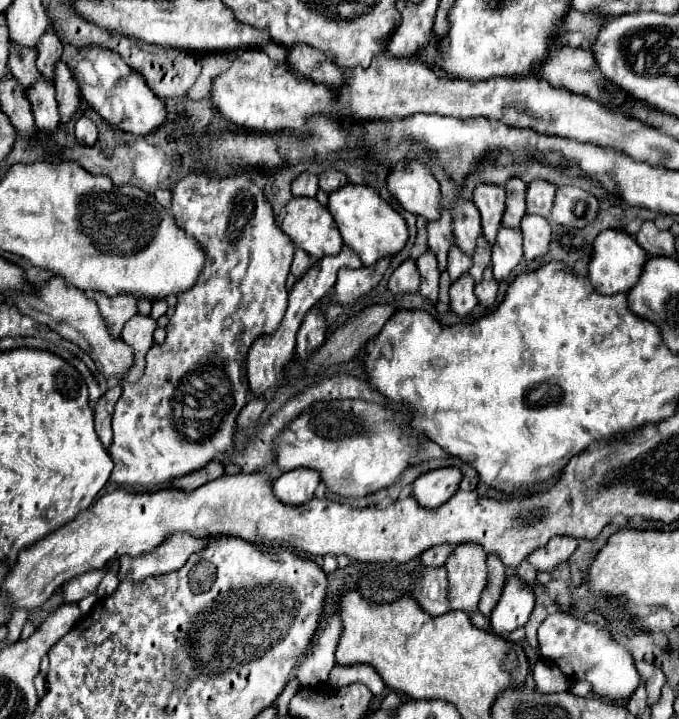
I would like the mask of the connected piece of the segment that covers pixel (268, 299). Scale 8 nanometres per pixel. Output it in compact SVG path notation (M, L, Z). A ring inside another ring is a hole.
M189 174L187 178L183 178L175 188L173 188L173 206L171 206L171 216L175 218L175 224L179 228L183 228L187 234L191 234L205 250L207 250L207 264L203 268L203 272L199 274L197 282L193 288L189 288L187 292L181 292L177 296L177 308L175 314L169 318L167 324L167 338L163 344L151 346L151 350L147 352L147 366L145 366L145 374L137 384L127 384L123 386L123 394L115 406L115 414L113 414L113 444L109 446L109 456L115 462L115 468L111 472L109 482L115 486L129 486L129 488L157 488L163 484L171 484L173 480L187 476L191 472L201 470L203 466L207 466L209 462L217 460L221 454L229 452L233 448L233 436L235 436L235 420L241 412L241 408L247 404L247 374L245 374L245 362L247 362L247 352L253 346L253 342L257 340L257 336L267 336L273 334L279 324L281 318L285 314L287 308L287 288L285 288L285 280L289 276L289 268L291 268L291 260L293 260L293 244L289 242L289 238L277 228L275 218L273 218L273 210L269 206L269 202L263 196L263 190L257 188L249 176L233 176L233 178L215 178L215 176L207 176L207 174Z

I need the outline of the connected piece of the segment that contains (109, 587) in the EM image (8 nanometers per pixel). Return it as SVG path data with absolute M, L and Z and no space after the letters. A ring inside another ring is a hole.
M109 570L109 572L105 574L105 578L103 578L103 582L101 582L101 584L99 584L99 588L97 588L97 598L105 598L105 596L113 594L117 586L119 586L117 570Z

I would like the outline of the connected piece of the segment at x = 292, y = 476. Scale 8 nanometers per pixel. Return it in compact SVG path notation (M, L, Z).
M295 468L295 470L283 472L273 482L273 492L281 502L289 506L301 506L315 496L315 488L319 486L319 482L321 478L317 470Z

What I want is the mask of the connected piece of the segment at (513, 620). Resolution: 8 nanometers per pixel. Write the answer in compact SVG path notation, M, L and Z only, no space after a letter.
M511 574L503 586L501 598L491 614L491 630L505 638L509 632L523 628L535 606L533 588L527 586L519 576Z

